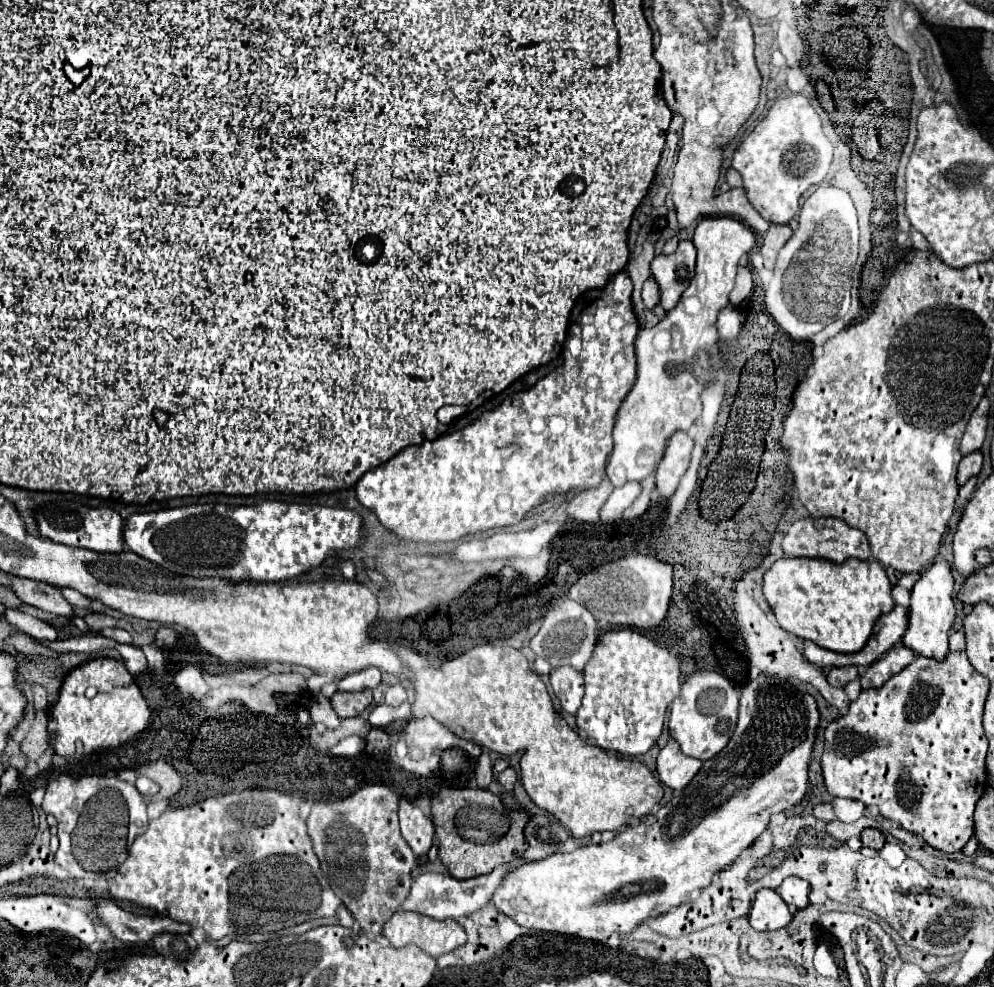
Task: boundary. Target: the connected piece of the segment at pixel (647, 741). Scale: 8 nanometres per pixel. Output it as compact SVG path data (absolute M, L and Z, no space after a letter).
M631 628L611 630L599 636L595 654L587 662L583 674L585 674L585 696L583 696L583 706L577 710L575 716L577 726L583 728L589 734L589 738L593 738L595 744L603 750L613 750L623 756L639 756L649 752L663 732L667 706L681 690L679 684L681 670L675 654L671 654L667 648L659 648L653 640L639 634L637 630Z

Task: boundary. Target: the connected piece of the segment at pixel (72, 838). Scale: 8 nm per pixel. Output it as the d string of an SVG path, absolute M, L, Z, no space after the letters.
M59 776L57 780L49 782L45 790L45 798L41 804L45 814L51 814L57 818L59 828L59 850L55 854L55 862L69 870L73 876L79 876L79 870L95 872L95 874L107 874L115 868L119 868L125 858L129 856L129 848L137 834L145 832L149 820L147 820L147 802L139 794L139 790L133 784L127 784L115 776L81 776L79 780L71 776Z

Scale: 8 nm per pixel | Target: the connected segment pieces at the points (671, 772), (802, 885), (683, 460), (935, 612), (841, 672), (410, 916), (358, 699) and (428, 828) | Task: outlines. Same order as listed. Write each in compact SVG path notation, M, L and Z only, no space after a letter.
M669 740L657 756L659 780L673 790L683 790L691 782L691 778L699 772L701 764L703 764L701 760L687 758L681 752L677 740Z
M789 876L783 880L783 884L777 888L777 894L787 902L789 912L795 914L797 910L805 908L809 904L809 882L801 880L797 876Z
M675 432L669 438L665 456L661 460L661 466L657 468L657 490L663 500L669 500L675 494L681 478L689 468L691 450L693 440L687 436L687 432Z
M947 560L933 562L925 568L921 578L915 582L911 590L909 602L909 624L903 636L903 644L913 648L921 656L929 656L935 660L943 660L947 656L947 638L955 620L955 602L953 602L953 574L951 564Z
M843 666L843 668L831 668L827 674L827 680L835 688L845 688L847 682L857 678L857 668L855 666Z
M395 912L383 926L383 936L393 948L405 948L407 944L419 946L425 954L439 958L463 946L465 930L451 918L435 920L417 912Z
M365 690L365 692L335 692L333 698L331 698L331 706L341 718L359 716L363 710L367 710L371 706L371 702L373 702L371 690Z
M405 796L399 798L399 820L401 834L413 848L415 856L425 856L433 846L433 822L427 818L415 804L411 804Z

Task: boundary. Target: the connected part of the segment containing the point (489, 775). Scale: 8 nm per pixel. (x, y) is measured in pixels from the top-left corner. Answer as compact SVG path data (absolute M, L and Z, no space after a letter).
M485 752L477 758L477 768L475 768L475 780L479 788L487 788L493 780L493 766L489 755Z

